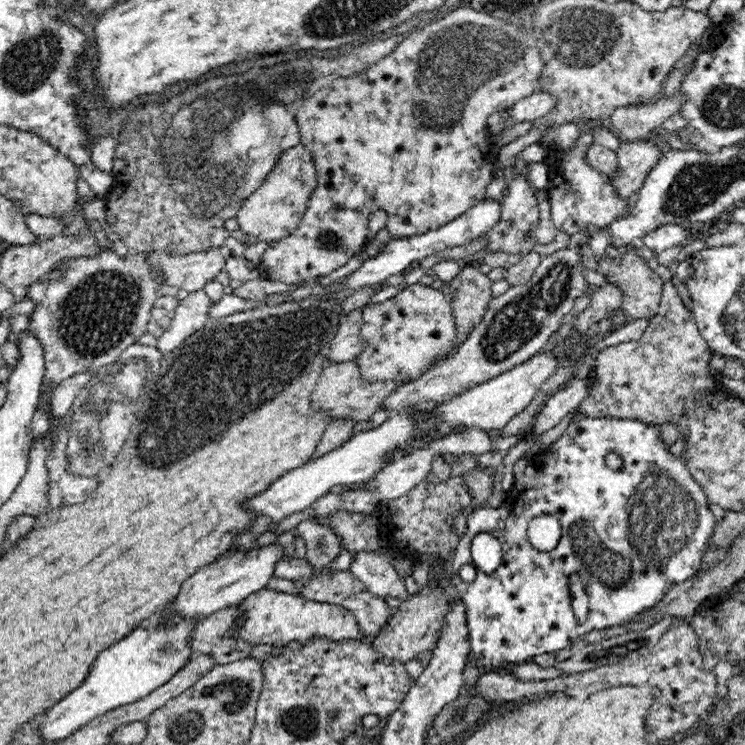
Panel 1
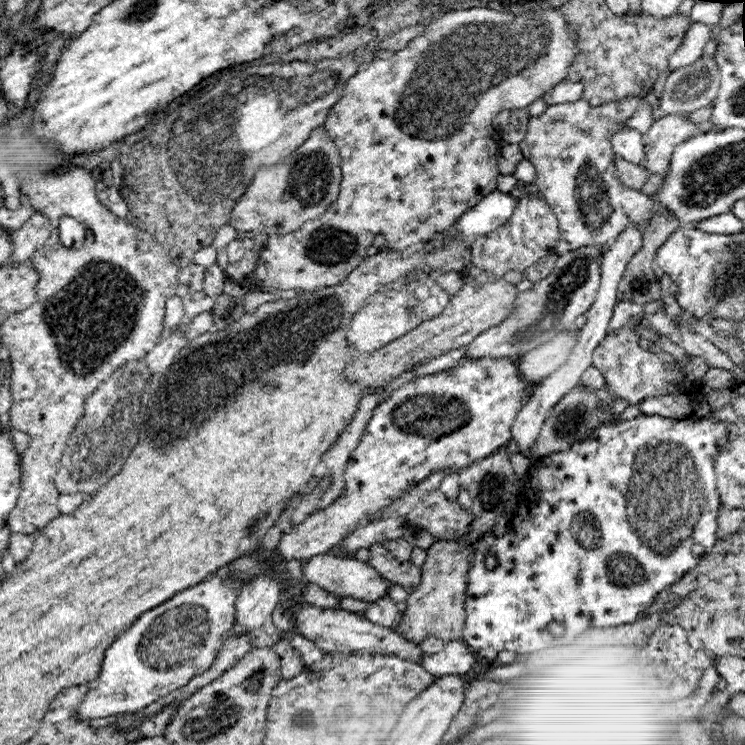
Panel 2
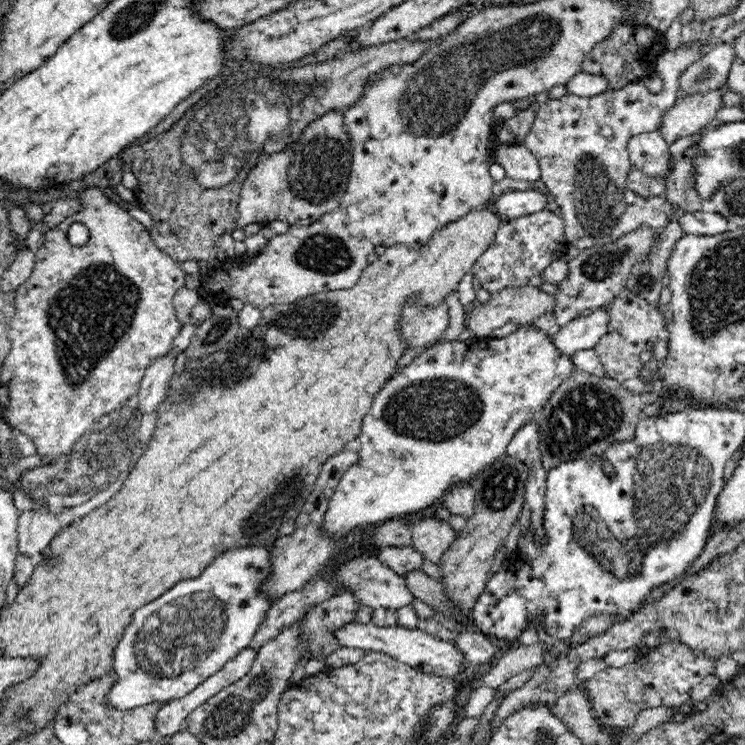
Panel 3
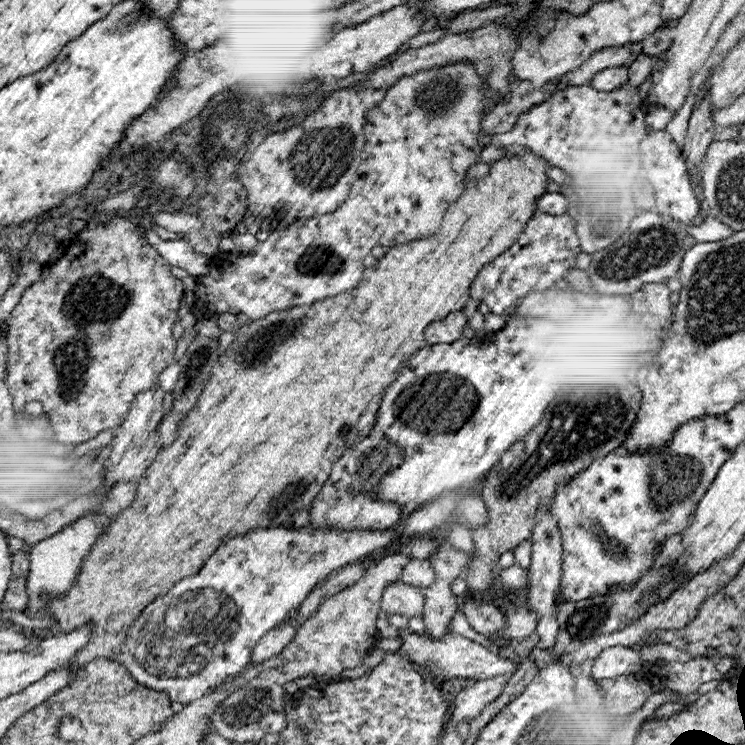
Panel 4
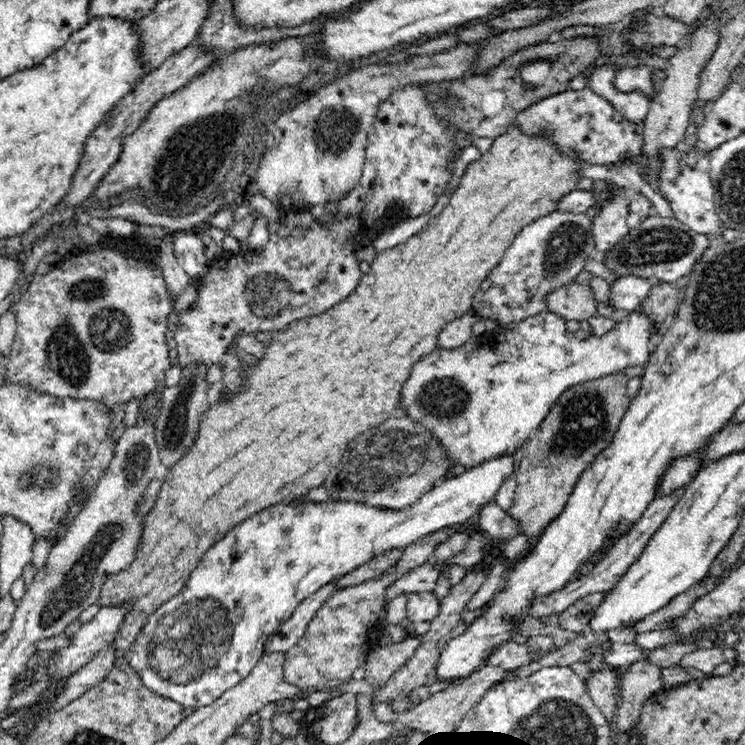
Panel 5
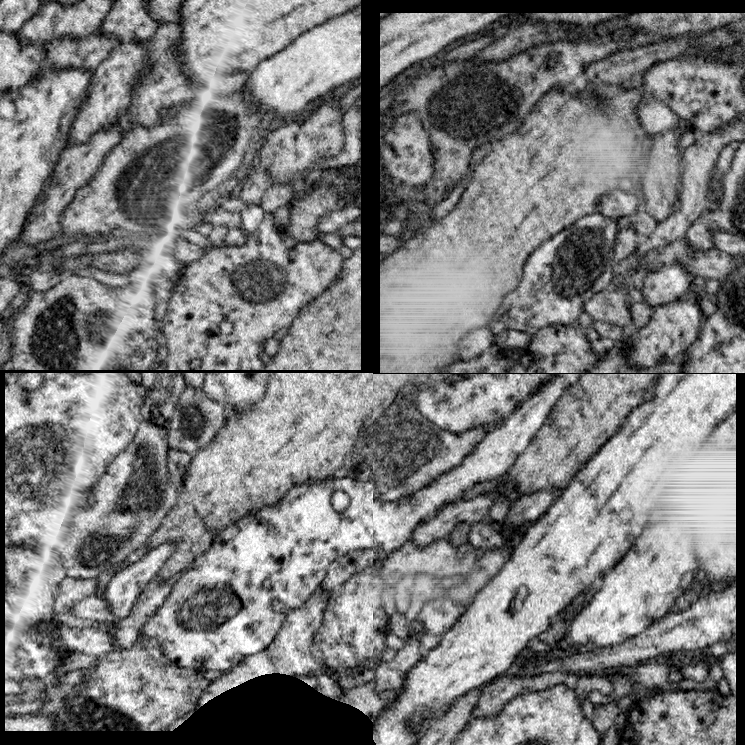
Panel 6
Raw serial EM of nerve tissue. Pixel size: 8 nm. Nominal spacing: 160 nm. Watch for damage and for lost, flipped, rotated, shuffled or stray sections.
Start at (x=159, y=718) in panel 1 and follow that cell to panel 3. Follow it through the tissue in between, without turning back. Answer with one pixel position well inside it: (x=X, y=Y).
(x=234, y=721)

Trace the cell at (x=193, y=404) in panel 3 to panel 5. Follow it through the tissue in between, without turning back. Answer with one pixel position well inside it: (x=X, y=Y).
(x=333, y=374)

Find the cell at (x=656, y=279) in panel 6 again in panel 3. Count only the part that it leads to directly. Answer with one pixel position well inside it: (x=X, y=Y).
(x=584, y=333)

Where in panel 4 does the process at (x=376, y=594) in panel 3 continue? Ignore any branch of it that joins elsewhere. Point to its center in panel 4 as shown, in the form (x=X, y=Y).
(x=401, y=600)

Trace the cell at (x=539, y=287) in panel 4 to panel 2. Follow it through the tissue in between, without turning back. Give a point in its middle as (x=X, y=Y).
(x=534, y=231)

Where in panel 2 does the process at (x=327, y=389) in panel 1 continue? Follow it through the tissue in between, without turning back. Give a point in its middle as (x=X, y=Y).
(x=475, y=309)

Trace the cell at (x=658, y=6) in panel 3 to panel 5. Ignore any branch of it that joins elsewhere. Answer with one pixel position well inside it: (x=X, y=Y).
(x=685, y=7)

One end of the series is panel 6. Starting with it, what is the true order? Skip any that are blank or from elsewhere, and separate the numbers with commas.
6, 5, 4, 3, 2, 1

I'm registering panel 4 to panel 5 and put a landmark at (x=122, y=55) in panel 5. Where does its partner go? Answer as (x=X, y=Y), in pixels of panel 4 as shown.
(x=120, y=70)

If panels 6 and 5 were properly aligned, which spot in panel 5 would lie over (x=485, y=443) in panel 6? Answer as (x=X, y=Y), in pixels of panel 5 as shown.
(x=495, y=453)

